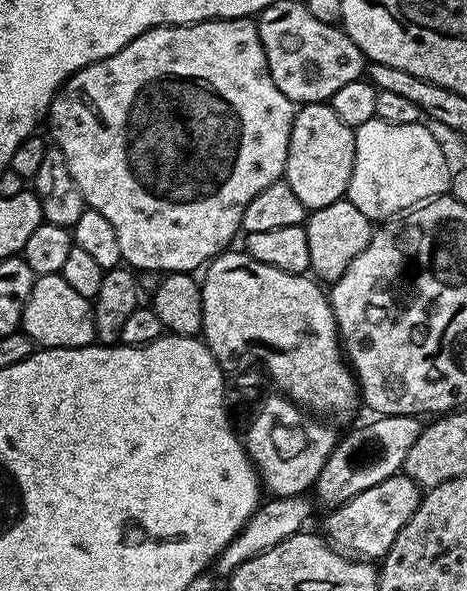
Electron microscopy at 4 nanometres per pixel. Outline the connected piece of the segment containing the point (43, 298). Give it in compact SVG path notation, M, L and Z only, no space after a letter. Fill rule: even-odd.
M62 274L38 276L29 293L29 301L25 301L21 330L24 335L31 338L32 344L44 347L90 347L96 342L93 313L91 312L92 300L81 297L69 286Z

